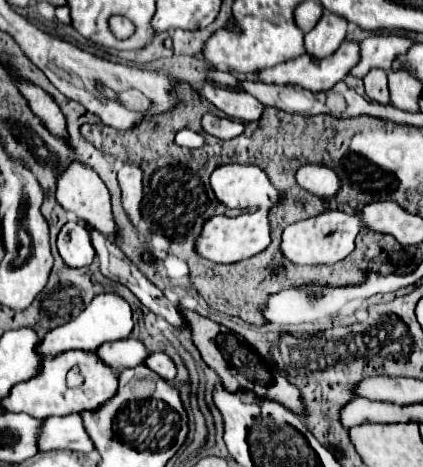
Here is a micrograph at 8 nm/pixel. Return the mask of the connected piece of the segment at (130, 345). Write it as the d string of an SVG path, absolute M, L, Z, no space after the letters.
M126 337L122 341L100 345L94 353L98 353L98 357L102 357L102 361L106 361L106 365L110 365L110 369L118 373L120 369L142 365L150 351L146 351L146 347L140 341Z

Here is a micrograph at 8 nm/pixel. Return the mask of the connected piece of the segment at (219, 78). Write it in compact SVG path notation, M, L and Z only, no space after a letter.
M208 69L208 77L216 83L224 83L224 85L238 85L238 75L230 73L230 71L218 71L218 69Z

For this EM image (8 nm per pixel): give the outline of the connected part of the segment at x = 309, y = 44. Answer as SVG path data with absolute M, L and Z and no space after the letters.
M326 11L322 19L314 25L314 29L308 31L304 37L306 53L318 59L332 55L340 47L340 43L346 39L346 25L348 25L346 19Z

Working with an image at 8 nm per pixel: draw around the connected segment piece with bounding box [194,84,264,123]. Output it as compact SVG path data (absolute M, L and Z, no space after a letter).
M204 84L202 87L194 86L200 96L216 105L220 111L224 111L228 117L232 119L240 119L240 121L256 121L262 115L262 103L258 99L254 99L252 95L244 93L232 93L222 87Z

